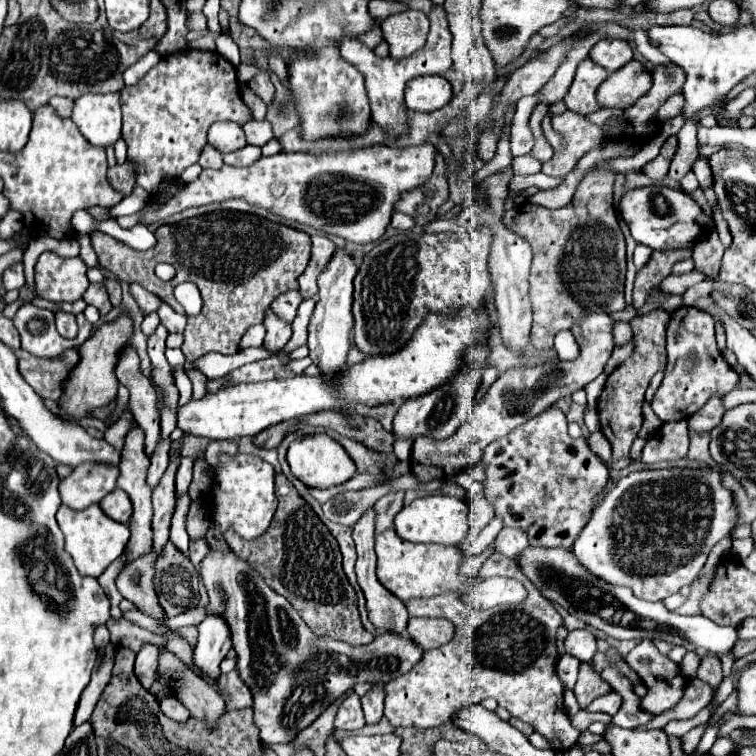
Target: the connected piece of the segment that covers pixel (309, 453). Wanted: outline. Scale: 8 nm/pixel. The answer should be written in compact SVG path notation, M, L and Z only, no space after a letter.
M315 433L315 435L303 435L297 437L287 451L287 461L291 467L291 473L303 481L307 487L317 487L317 489L329 489L335 485L341 485L349 481L355 475L355 463L347 455L347 451L329 435L325 433Z

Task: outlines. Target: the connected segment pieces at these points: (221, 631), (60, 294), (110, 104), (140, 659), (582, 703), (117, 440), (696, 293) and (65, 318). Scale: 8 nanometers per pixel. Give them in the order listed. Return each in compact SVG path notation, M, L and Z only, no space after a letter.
M211 615L199 625L199 641L193 649L193 665L211 679L221 677L221 661L231 649L231 633L223 619Z
M45 251L35 265L35 287L43 299L55 303L77 301L89 287L87 265L81 257L59 257Z
M89 93L75 101L71 115L91 145L113 145L121 137L122 113L119 93Z
M143 645L141 651L137 653L135 675L145 689L151 689L151 685L157 681L157 673L155 673L157 671L157 655L159 655L159 649L155 645Z
M581 663L579 679L577 679L575 687L573 687L573 693L577 697L579 707L585 709L593 699L597 699L597 697L601 697L601 695L605 695L609 691L611 691L611 685L605 683L601 679L601 675L591 669L589 663Z
M127 405L125 411L123 411L123 415L121 415L121 419L119 419L113 427L107 429L105 441L107 441L109 445L113 445L117 451L121 451L121 449L123 449L125 435L129 433L129 429L131 429L133 425L135 425L135 419L133 419L133 413L129 411L129 405Z
M707 279L701 283L698 283L690 287L683 294L683 305L693 306L695 300L697 300L698 298L710 295L712 291L713 283L714 283L713 280Z
M59 311L55 315L57 331L61 333L63 337L75 337L78 331L76 316L63 311Z

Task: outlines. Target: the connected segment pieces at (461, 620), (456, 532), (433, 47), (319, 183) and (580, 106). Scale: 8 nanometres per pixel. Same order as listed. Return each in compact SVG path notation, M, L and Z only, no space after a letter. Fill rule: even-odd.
M493 553L481 567L479 577L513 577L521 581L527 589L527 599L525 603L517 607L495 607L489 611L483 609L473 609L461 603L455 595L439 595L439 597L429 597L429 599L411 599L405 603L409 617L445 617L455 625L455 637L439 647L425 651L421 661L407 673L401 675L393 681L389 681L383 691L385 691L385 717L393 727L439 727L447 723L453 715L453 711L459 711L461 707L469 707L475 703L481 703L489 697L493 697L499 707L505 707L513 717L529 723L535 731L539 731L553 749L557 751L567 751L577 743L579 731L571 725L565 707L563 707L563 691L565 687L561 685L557 673L555 673L555 635L557 629L563 625L561 615L553 607L551 601L545 601L543 595L533 587L533 583L521 573L517 563L501 553Z
M443 493L419 497L413 503L405 505L395 515L395 531L401 539L413 543L441 543L441 545L457 545L467 535L467 503L457 497L449 497Z
M433 7L429 21L431 21L431 29L429 29L425 47L405 59L393 59L393 57L381 59L365 43L361 43L357 37L349 37L349 35L345 39L341 39L341 43L339 43L341 55L365 75L365 87L367 87L369 101L371 101L373 121L381 129L385 129L387 137L397 137L397 135L403 135L409 131L407 107L403 103L403 91L405 91L407 81L413 77L419 77L419 75L443 75L451 67L451 31L449 31L443 7Z
M423 143L423 145L407 147L407 149L391 149L391 147L375 145L363 151L325 153L319 157L309 155L309 153L277 153L271 157L261 157L257 163L249 167L223 165L217 171L203 169L197 181L185 185L183 191L173 195L159 211L145 211L141 223L151 225L189 207L199 207L199 205L215 203L215 201L233 199L233 197L245 197L253 205L265 207L273 211L275 215L285 217L289 221L307 223L315 227L317 231L325 231L327 235L339 235L353 243L371 243L371 241L381 239L381 235L385 233L385 227L391 223L391 213L393 213L393 205L397 197L403 191L423 185L431 177L431 171L435 165L435 153L437 149L431 143Z
M583 59L577 67L575 79L571 89L565 95L565 105L567 109L579 113L579 115L589 115L593 111L599 111L601 105L595 99L597 87L603 83L603 79L608 77L608 73L599 65L591 65L591 59Z

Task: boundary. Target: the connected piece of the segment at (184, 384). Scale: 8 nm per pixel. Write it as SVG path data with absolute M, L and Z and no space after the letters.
M182 366L173 368L175 383L179 391L178 406L187 404L192 398L192 383L187 377Z

